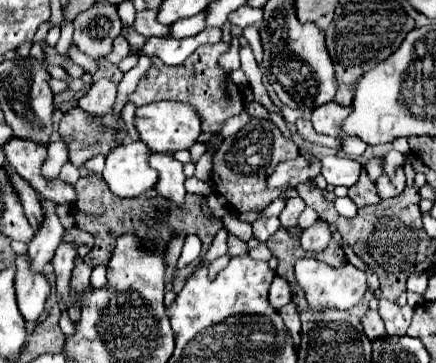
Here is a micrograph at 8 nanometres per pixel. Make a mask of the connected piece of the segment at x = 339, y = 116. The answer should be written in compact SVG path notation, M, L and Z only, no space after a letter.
M329 102L329 104L317 106L317 110L313 110L311 122L319 134L339 136L341 134L341 122L349 114L351 114L351 106L341 106L337 102Z

